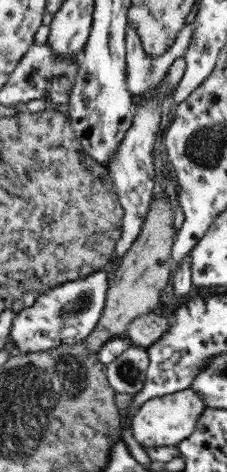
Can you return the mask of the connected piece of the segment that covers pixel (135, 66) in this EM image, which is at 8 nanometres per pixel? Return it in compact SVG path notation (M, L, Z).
M190 20L180 29L166 54L149 57L143 51L138 35L128 26L125 30L126 90L132 95L140 95L151 86L157 86L166 75L170 63L182 57L192 31L193 21Z

